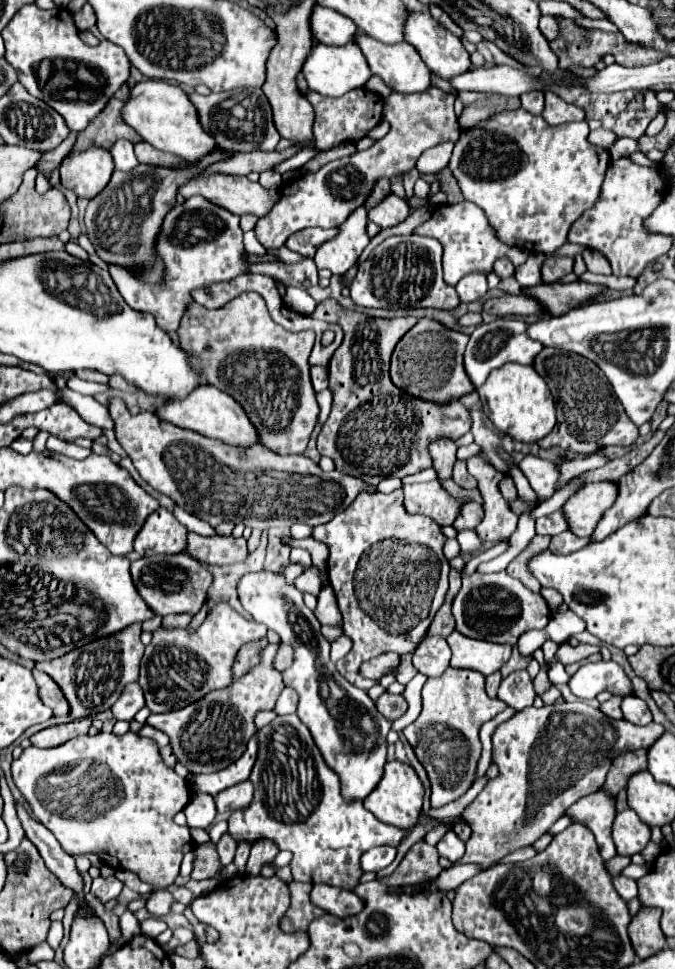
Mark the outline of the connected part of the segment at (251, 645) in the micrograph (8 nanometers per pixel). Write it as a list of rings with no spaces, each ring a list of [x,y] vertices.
[[[263,637],[260,640],[253,640],[253,642],[247,642],[245,646],[241,646],[241,650],[237,652],[235,664],[233,664],[233,682],[239,680],[239,678],[247,672],[249,666],[253,668],[253,666],[259,662],[259,658],[257,658],[257,650],[263,648],[263,646],[266,646],[267,644],[267,638]]]

